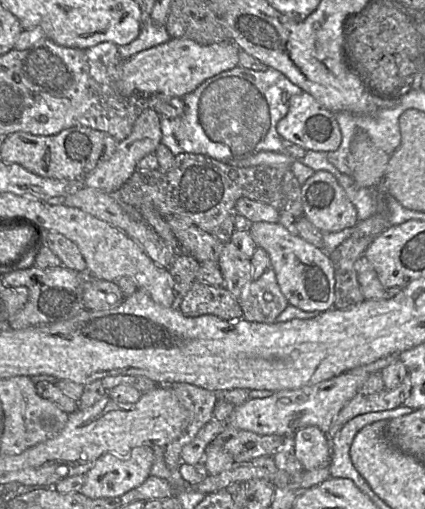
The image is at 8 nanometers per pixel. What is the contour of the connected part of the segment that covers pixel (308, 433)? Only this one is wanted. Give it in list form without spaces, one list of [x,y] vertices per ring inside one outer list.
[[[317,427],[303,428],[293,435],[295,455],[305,470],[319,468],[330,463],[330,442]]]

